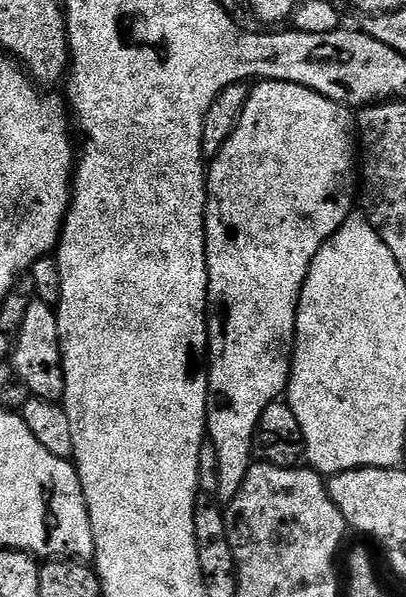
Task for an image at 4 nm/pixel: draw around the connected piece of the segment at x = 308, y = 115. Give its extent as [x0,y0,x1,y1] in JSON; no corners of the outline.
[204,80,358,502]

